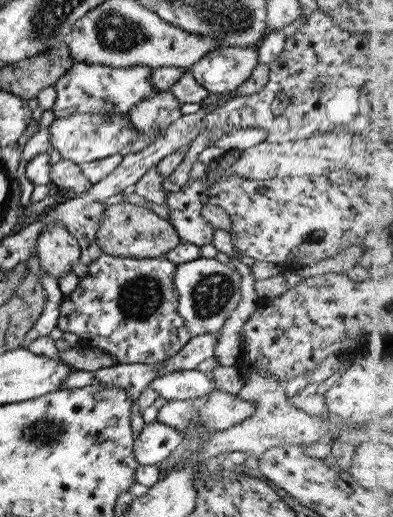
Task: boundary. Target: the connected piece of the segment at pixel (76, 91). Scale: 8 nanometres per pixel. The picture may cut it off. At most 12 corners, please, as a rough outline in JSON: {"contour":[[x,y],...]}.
{"contour":[[75,62],[52,85],[54,118],[129,122],[156,92],[150,67]]}

